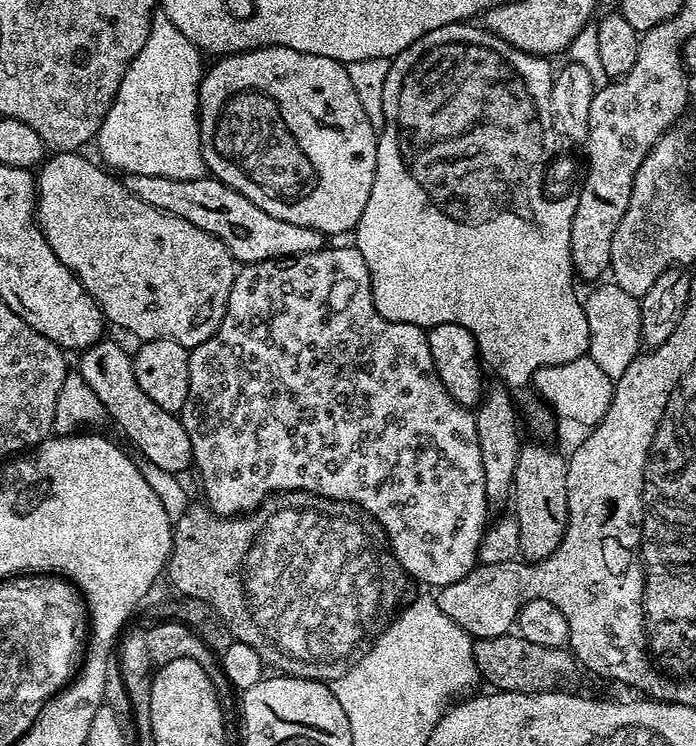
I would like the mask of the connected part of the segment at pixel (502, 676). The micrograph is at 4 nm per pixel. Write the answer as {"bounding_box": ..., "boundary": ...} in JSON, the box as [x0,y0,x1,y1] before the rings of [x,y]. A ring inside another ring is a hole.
{"bounding_box":[472,634,582,693],"boundary":[[[519,634],[476,640],[472,645],[476,671],[481,681],[502,692],[575,692],[579,693],[582,669],[567,647],[538,646]]]}

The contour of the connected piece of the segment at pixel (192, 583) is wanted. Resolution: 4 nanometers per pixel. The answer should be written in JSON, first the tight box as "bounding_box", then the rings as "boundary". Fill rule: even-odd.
{"bounding_box":[166,492,406,682],"boundary":[[[286,492],[265,500],[254,512],[225,518],[216,515],[207,503],[199,503],[189,503],[188,509],[175,517],[172,526],[172,553],[168,559],[166,580],[175,581],[179,590],[190,592],[193,596],[199,595],[202,602],[208,603],[214,611],[221,613],[228,620],[231,639],[235,643],[253,648],[264,659],[269,669],[285,676],[300,676],[304,680],[334,682],[353,663],[354,657],[365,647],[366,642],[379,636],[397,615],[396,603],[400,600],[400,591],[404,588],[406,573],[386,547],[385,541],[381,539],[380,523],[371,514],[360,509],[357,504],[348,504],[344,500],[331,500],[325,496],[315,496],[312,492]],[[330,562],[364,563],[352,564],[348,570],[330,570]]]}

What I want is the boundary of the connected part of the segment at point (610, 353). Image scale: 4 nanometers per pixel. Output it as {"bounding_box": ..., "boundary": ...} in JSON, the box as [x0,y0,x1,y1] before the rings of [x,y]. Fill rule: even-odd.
{"bounding_box":[582,282,642,382],"boundary":[[[600,282],[587,297],[583,297],[582,303],[586,322],[590,326],[590,346],[588,355],[602,370],[602,374],[609,376],[613,382],[626,374],[626,366],[634,362],[636,356],[641,355],[642,341],[640,339],[640,327],[642,326],[642,314],[640,313],[640,301],[637,297],[626,294],[614,282]]]}

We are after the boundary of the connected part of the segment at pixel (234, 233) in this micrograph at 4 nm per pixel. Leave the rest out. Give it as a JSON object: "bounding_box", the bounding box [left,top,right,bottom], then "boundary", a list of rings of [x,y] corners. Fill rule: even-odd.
{"bounding_box":[122,174,326,265],"boundary":[[[134,174],[125,175],[122,183],[134,198],[146,202],[146,206],[154,206],[154,210],[169,212],[178,218],[186,218],[186,222],[206,230],[214,239],[223,242],[226,250],[230,250],[230,254],[241,265],[301,256],[307,252],[316,252],[326,244],[324,233],[306,226],[294,226],[294,222],[282,222],[266,214],[266,210],[254,206],[250,198],[238,194],[238,190],[212,179],[208,174],[197,180]]]}

